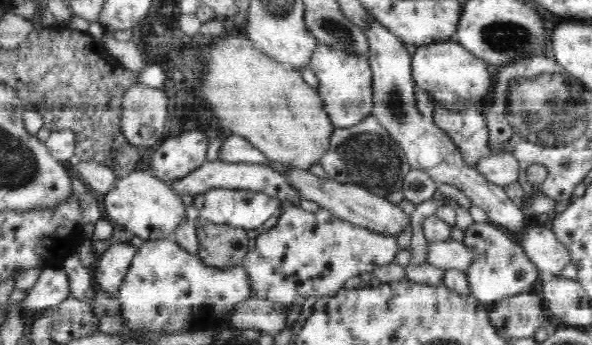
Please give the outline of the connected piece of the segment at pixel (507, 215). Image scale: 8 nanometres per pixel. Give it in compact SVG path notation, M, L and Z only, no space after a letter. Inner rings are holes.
M371 19L367 22L365 34L368 37L368 53L370 57L370 66L372 69L373 80L373 107L371 115L379 120L381 127L389 132L389 136L399 144L401 151L405 152L407 162L412 169L427 171L428 175L437 184L447 184L458 187L461 192L467 196L476 207L481 207L489 217L489 222L505 229L506 231L520 232L525 228L525 213L519 202L512 201L503 190L503 186L497 186L484 178L475 168L465 164L461 152L453 143L453 140L437 126L432 124L420 114L416 106L417 87L412 76L411 56L405 48L404 41L397 37L392 31L381 25L376 20Z

